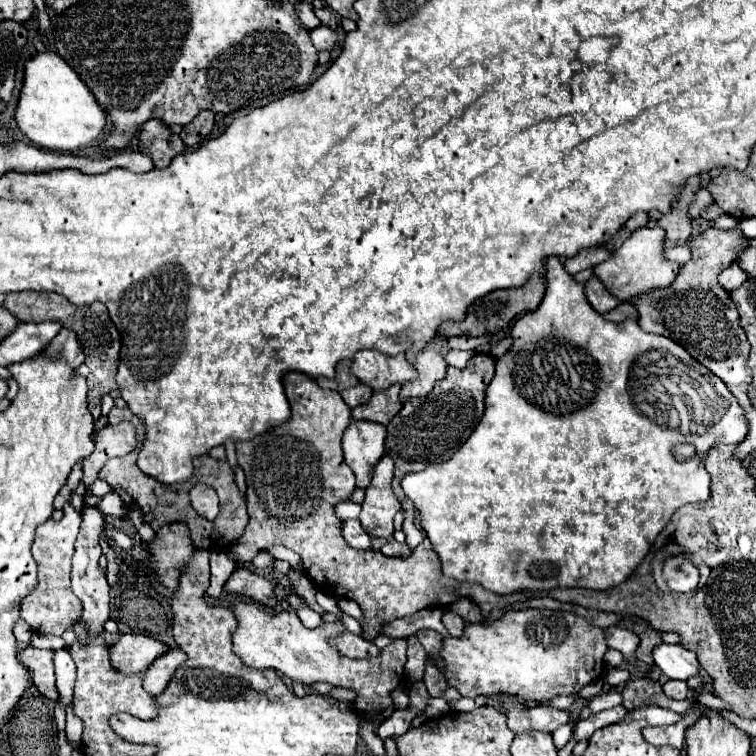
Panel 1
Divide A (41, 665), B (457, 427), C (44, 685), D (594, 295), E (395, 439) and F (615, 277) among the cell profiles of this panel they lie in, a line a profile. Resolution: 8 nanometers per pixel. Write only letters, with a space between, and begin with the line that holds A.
A C
B E
D
F

